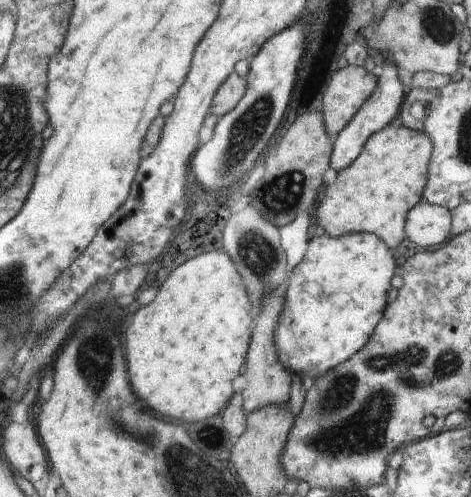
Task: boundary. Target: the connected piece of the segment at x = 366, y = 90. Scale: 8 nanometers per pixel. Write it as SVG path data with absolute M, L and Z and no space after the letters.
M348 65L332 76L324 92L320 112L332 141L350 123L376 88L376 73L368 72L364 66Z

